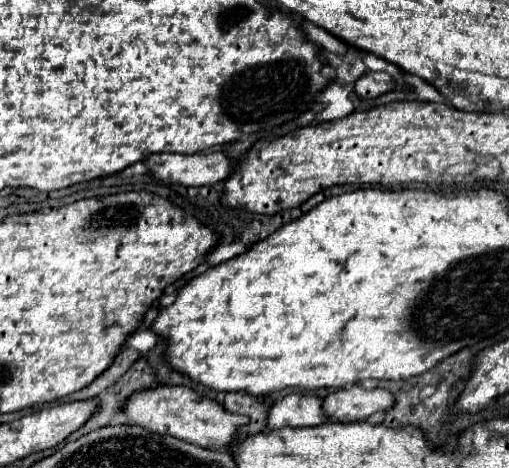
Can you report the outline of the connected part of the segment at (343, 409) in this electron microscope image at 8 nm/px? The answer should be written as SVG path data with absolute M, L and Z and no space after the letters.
M350 385L334 391L324 399L324 411L330 415L330 421L350 423L364 421L378 411L386 411L394 403L394 395L386 389L364 389L360 385Z

